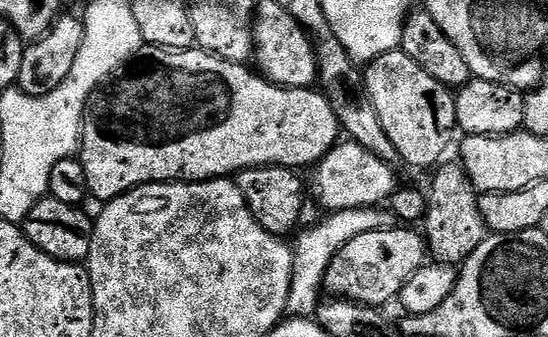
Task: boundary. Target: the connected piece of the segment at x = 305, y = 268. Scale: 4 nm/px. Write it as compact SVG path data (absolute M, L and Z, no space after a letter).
M348 208L327 215L312 227L303 229L292 246L290 294L287 295L286 314L291 319L313 319L322 299L324 278L335 254L346 246L346 242L362 233L376 232L378 229L393 228L396 216L390 210L374 208Z

